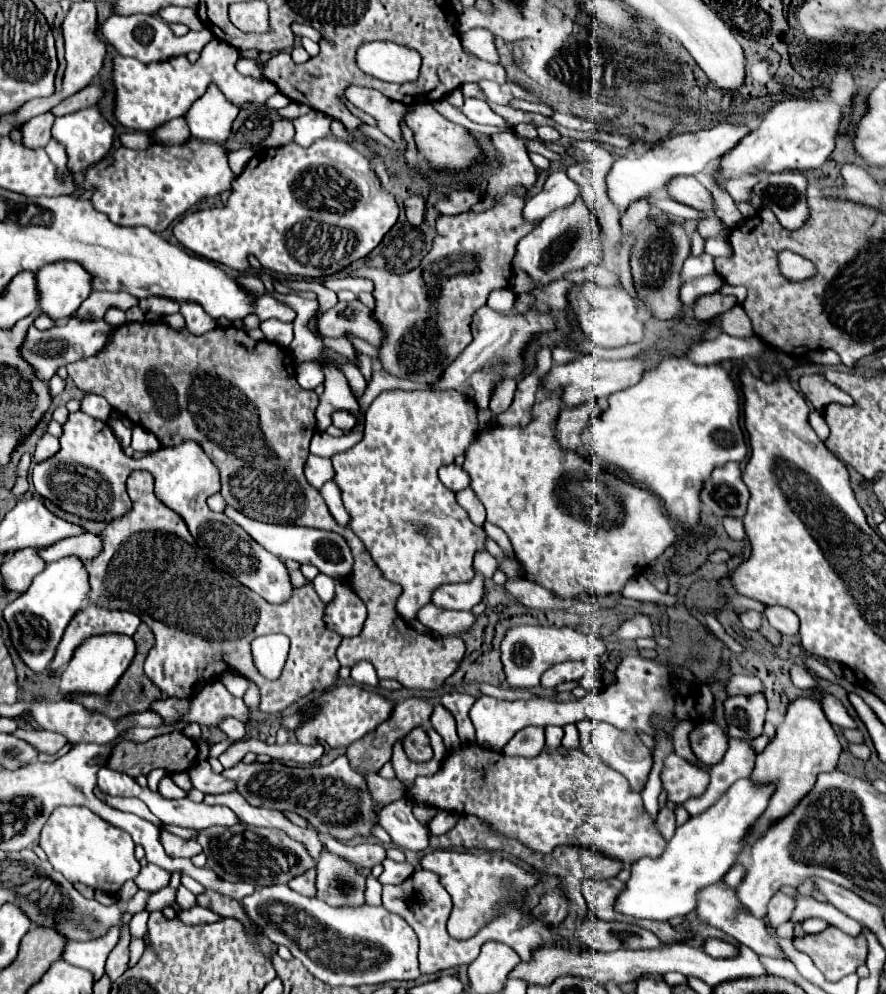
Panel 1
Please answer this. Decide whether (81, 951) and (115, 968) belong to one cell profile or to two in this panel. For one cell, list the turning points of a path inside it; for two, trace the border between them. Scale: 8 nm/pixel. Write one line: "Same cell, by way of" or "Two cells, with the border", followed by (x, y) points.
Two cells, with the border (105, 975), (105, 965), (108, 956), (120, 941), (122, 926)

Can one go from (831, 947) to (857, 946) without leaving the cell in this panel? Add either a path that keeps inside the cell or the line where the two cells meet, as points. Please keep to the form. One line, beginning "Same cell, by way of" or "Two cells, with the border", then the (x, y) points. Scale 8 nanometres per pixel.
Same cell, by way of (844, 948)

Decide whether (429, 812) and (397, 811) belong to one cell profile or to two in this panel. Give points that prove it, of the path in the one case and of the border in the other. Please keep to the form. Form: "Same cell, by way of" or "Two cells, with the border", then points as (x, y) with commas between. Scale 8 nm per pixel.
Two cells, with the border (412, 803), (412, 812), (415, 818), (421, 824), (424, 824), (424, 826), (429, 828)

